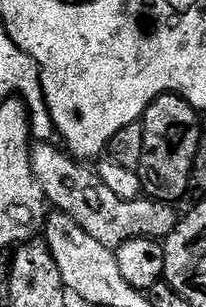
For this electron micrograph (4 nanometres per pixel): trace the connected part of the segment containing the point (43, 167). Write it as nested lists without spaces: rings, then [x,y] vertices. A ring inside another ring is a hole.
[[[40,143],[33,148],[32,151],[32,166],[34,167],[34,173],[36,178],[40,183],[42,183],[42,189],[44,194],[48,196],[49,206],[55,207],[57,210],[68,214],[68,216],[72,216],[73,219],[77,220],[78,223],[82,225],[90,233],[90,235],[94,235],[95,239],[98,239],[99,243],[104,243],[111,247],[117,247],[126,243],[128,240],[138,239],[139,237],[152,237],[157,239],[166,239],[170,234],[176,230],[176,226],[180,223],[181,214],[179,212],[176,213],[177,206],[175,204],[169,203],[167,201],[157,201],[148,195],[141,195],[135,197],[132,201],[130,199],[122,199],[122,195],[118,195],[112,188],[110,188],[106,182],[104,181],[103,176],[98,172],[95,173],[92,169],[87,169],[87,164],[81,163],[77,158],[73,157],[71,153],[65,151],[59,144],[56,143]]]

